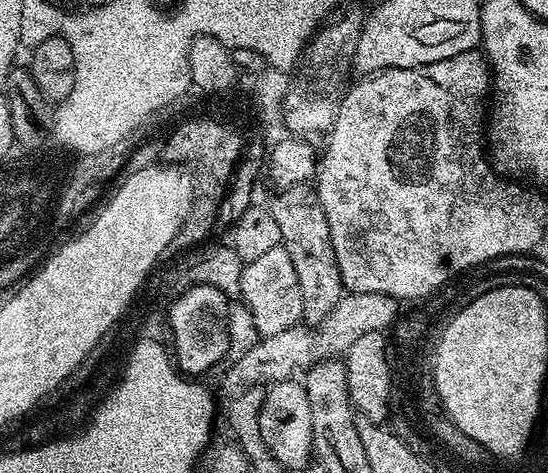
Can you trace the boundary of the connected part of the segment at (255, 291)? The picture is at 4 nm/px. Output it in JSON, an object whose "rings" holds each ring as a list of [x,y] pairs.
{"rings":[[[282,245],[269,249],[257,261],[246,264],[241,273],[241,289],[239,290],[242,302],[246,303],[249,313],[253,313],[253,325],[257,325],[257,333],[260,337],[273,333],[285,333],[285,329],[296,326],[303,318],[303,298],[297,281],[297,273],[291,264],[289,253]]]}

